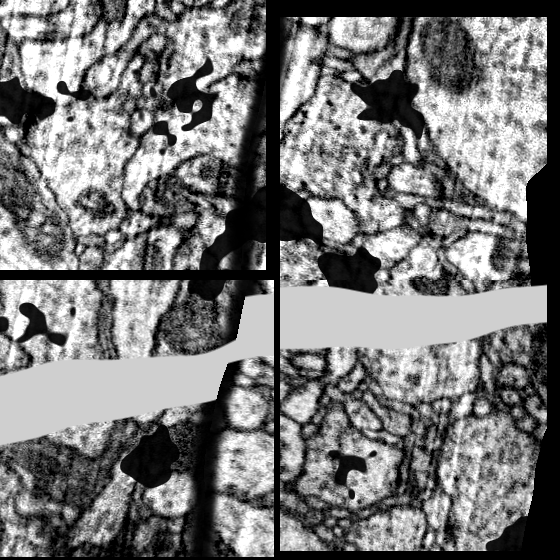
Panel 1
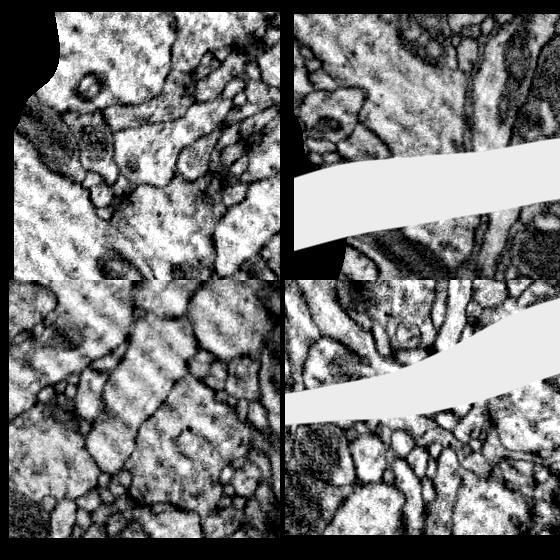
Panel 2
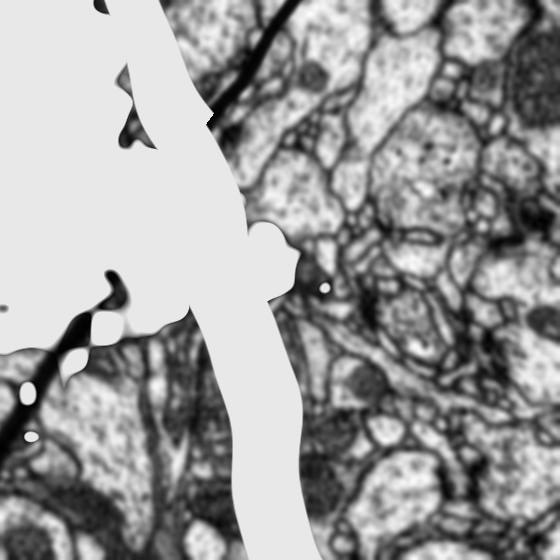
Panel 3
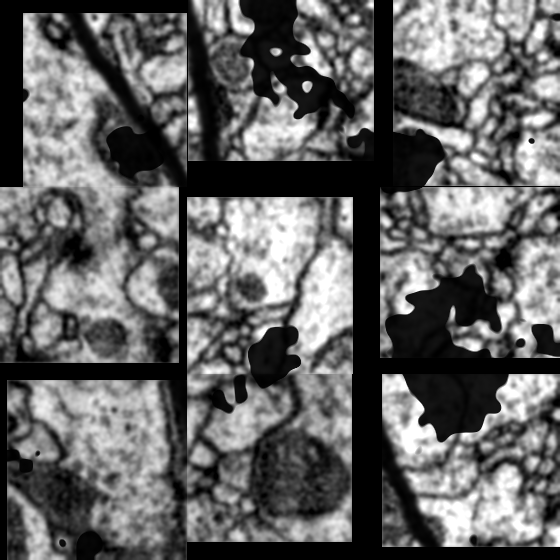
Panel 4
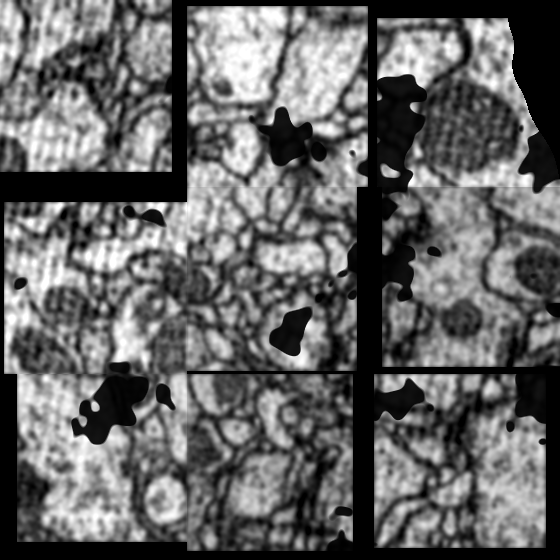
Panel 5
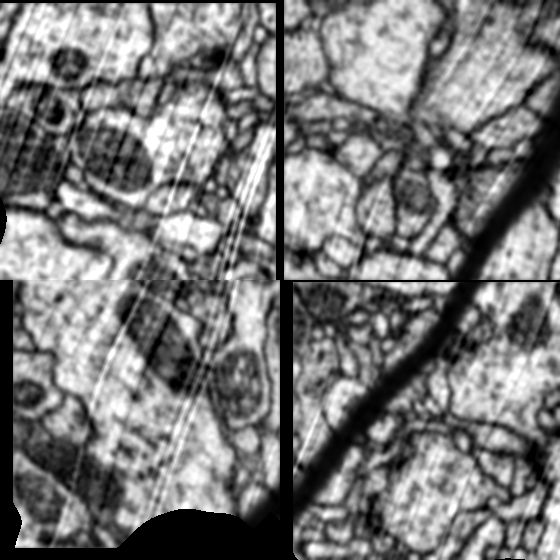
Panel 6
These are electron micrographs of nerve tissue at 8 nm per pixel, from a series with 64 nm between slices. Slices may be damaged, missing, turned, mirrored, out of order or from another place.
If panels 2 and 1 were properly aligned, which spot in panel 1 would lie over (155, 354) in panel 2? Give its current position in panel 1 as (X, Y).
(304, 55)

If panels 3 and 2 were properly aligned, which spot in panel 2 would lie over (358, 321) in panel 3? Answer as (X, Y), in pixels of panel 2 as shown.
(352, 300)

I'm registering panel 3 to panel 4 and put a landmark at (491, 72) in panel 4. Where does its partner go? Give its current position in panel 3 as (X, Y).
(341, 245)

